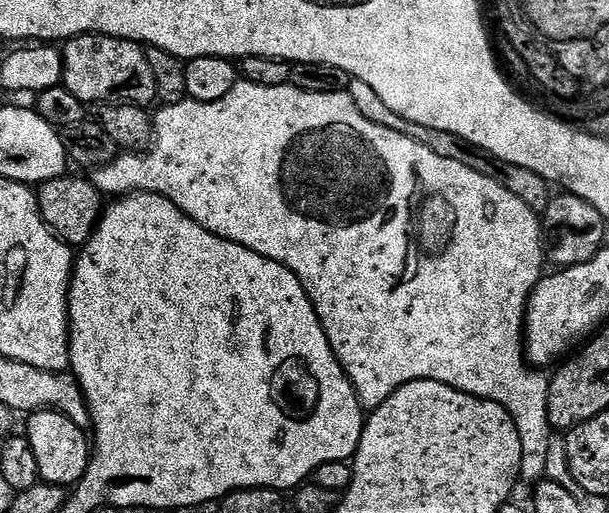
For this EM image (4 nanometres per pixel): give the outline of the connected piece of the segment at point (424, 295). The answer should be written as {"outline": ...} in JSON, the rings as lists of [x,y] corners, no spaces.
{"outline":[[[242,79],[228,95],[224,95],[224,99],[216,103],[187,99],[175,105],[162,105],[159,110],[152,117],[154,131],[149,149],[141,153],[123,152],[112,163],[93,170],[92,180],[99,193],[164,195],[176,203],[184,215],[200,223],[200,227],[212,231],[212,235],[240,243],[248,247],[248,251],[256,251],[256,255],[264,255],[264,259],[272,259],[288,267],[288,271],[300,279],[308,299],[312,299],[312,307],[324,327],[324,335],[328,335],[328,343],[340,367],[348,375],[363,410],[378,409],[396,391],[400,391],[400,387],[413,381],[444,383],[480,401],[495,401],[504,407],[504,411],[508,411],[508,415],[512,415],[518,428],[522,444],[521,480],[537,483],[547,476],[552,436],[548,419],[550,377],[531,368],[524,348],[526,304],[544,276],[544,225],[539,214],[534,213],[528,203],[512,195],[508,187],[500,187],[496,179],[488,179],[488,175],[480,175],[480,171],[472,171],[472,167],[464,167],[464,163],[456,163],[456,159],[444,159],[436,155],[436,151],[428,151],[424,143],[416,143],[416,139],[400,135],[400,131],[388,131],[388,127],[380,127],[372,123],[372,119],[364,119],[356,103],[352,103],[349,92],[309,93],[292,84],[264,87]]]}

